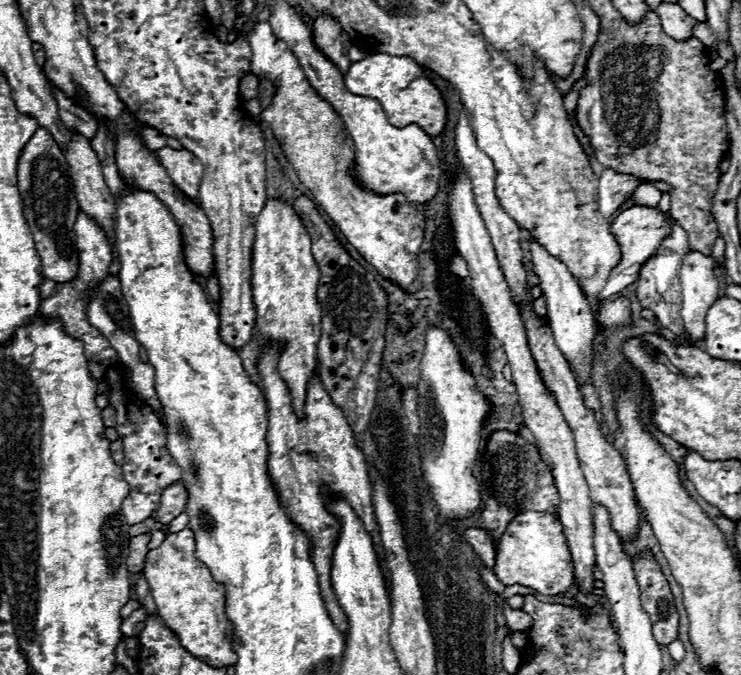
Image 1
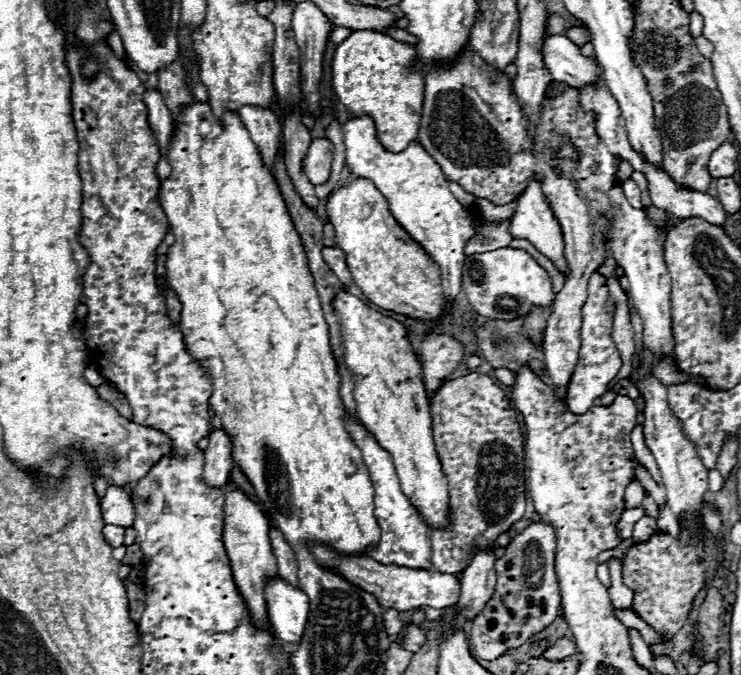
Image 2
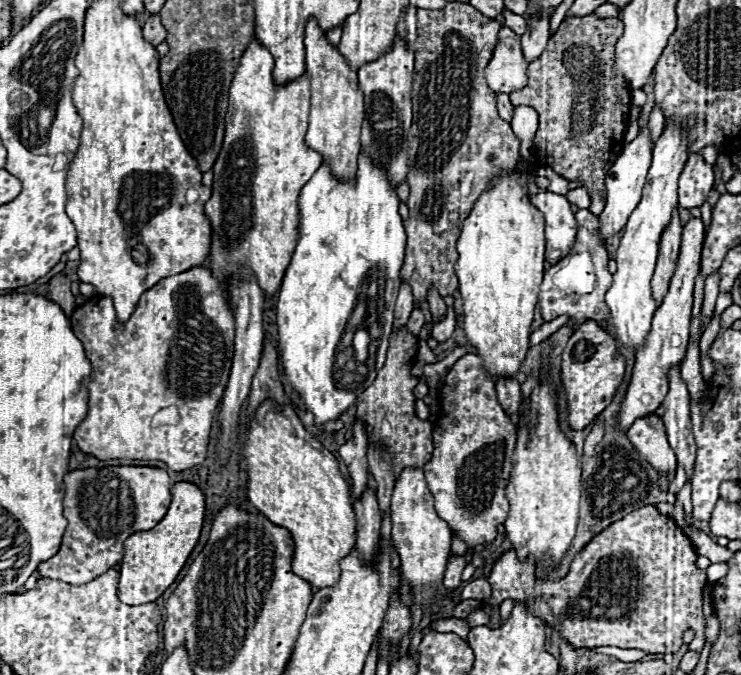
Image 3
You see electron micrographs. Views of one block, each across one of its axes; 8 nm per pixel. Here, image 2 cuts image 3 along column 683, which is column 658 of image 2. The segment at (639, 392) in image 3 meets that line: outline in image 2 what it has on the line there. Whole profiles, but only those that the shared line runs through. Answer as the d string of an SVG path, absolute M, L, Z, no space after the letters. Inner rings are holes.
M620 186L612 188L608 192L608 196L610 196L610 202L614 204L612 210L610 210L610 218L612 218L610 248L612 248L612 256L616 258L618 266L624 268L624 276L630 282L628 302L638 312L638 316L642 318L642 326L644 326L644 330L642 330L642 342L644 342L644 346L650 348L650 352L656 358L670 356L670 358L676 360L676 354L674 354L674 336L672 336L672 318L670 318L670 274L668 274L666 264L664 264L664 240L666 240L666 234L658 232L656 224L648 218L648 214L644 210L636 210L636 208L632 208L626 202L626 196L624 196L624 192L622 192Z

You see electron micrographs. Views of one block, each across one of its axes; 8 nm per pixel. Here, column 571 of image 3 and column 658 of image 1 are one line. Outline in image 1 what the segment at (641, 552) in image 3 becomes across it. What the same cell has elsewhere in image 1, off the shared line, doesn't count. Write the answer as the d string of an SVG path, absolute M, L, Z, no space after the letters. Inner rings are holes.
M650 551L631 558L634 573L642 590L644 610L650 616L652 632L658 644L670 644L678 638L678 612L670 586L660 572L660 564Z

